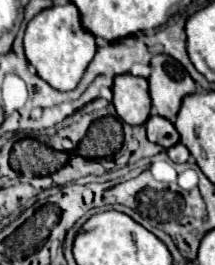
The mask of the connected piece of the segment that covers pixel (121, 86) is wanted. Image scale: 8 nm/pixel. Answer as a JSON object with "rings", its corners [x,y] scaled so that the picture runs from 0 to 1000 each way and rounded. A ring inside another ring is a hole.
{"rings":[[[567,279],[530,294],[530,400],[567,460],[651,475],[698,445],[698,347],[688,302],[614,279]]]}

